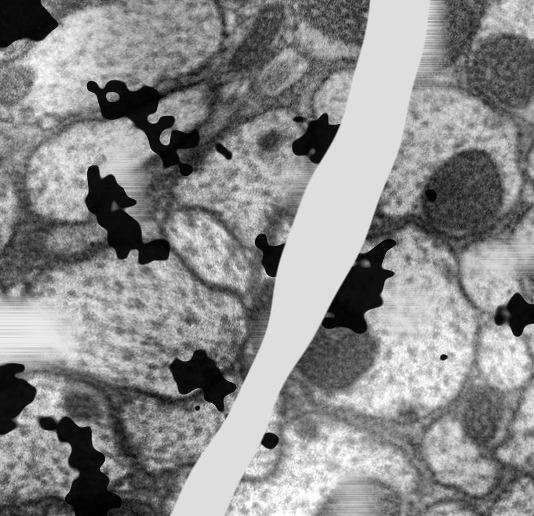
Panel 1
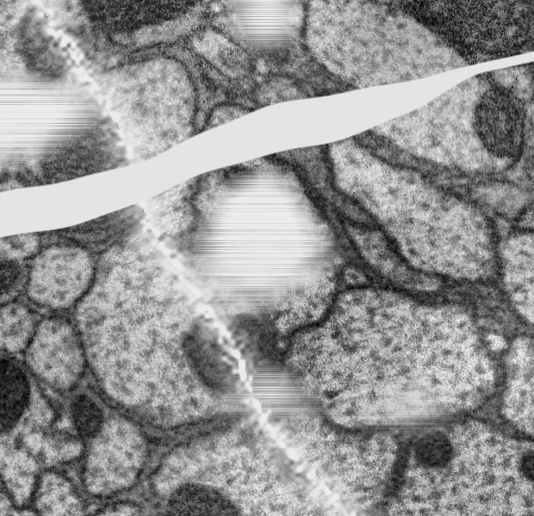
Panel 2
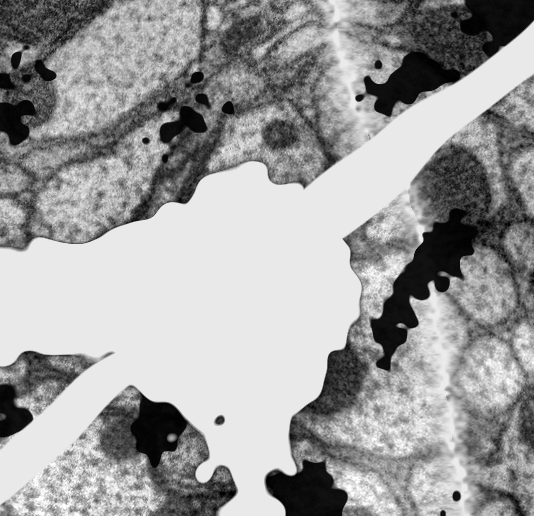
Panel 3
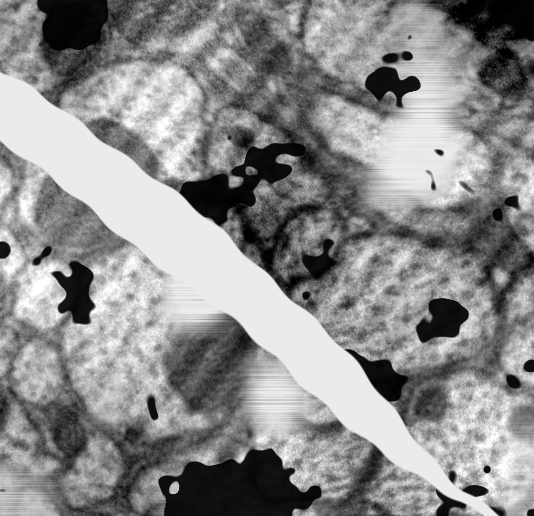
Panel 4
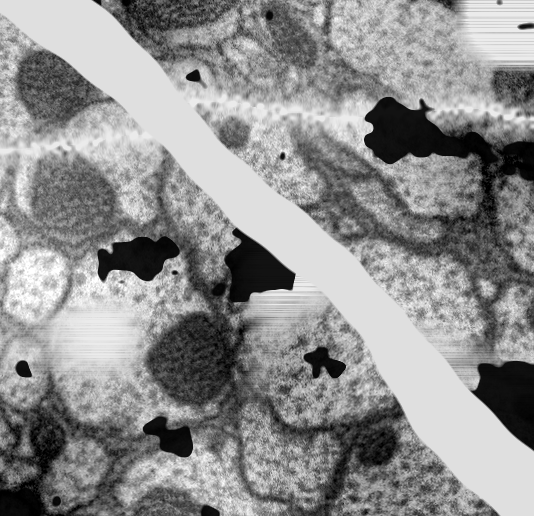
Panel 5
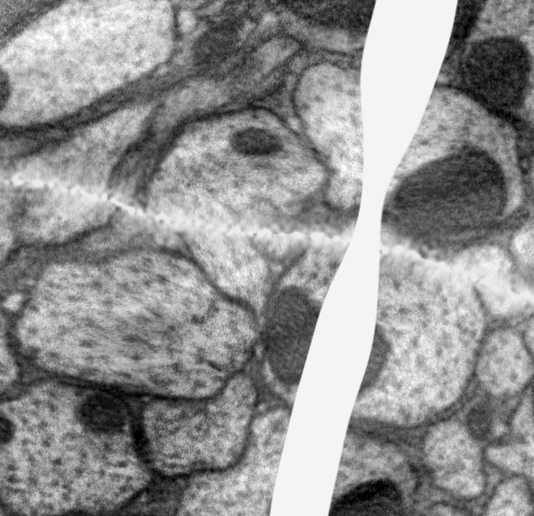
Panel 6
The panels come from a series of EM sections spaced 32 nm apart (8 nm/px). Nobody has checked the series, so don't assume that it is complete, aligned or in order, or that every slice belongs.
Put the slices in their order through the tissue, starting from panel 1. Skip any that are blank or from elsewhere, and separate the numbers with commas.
1, 4, 5, 2, 6, 3

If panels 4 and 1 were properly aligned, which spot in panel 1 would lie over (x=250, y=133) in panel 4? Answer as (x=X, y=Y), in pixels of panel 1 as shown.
(x=260, y=136)

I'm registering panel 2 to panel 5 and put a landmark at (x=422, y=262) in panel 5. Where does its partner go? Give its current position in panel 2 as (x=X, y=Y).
(x=428, y=313)

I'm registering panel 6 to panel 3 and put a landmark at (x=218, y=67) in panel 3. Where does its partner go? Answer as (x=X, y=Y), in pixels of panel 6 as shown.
(x=187, y=72)

